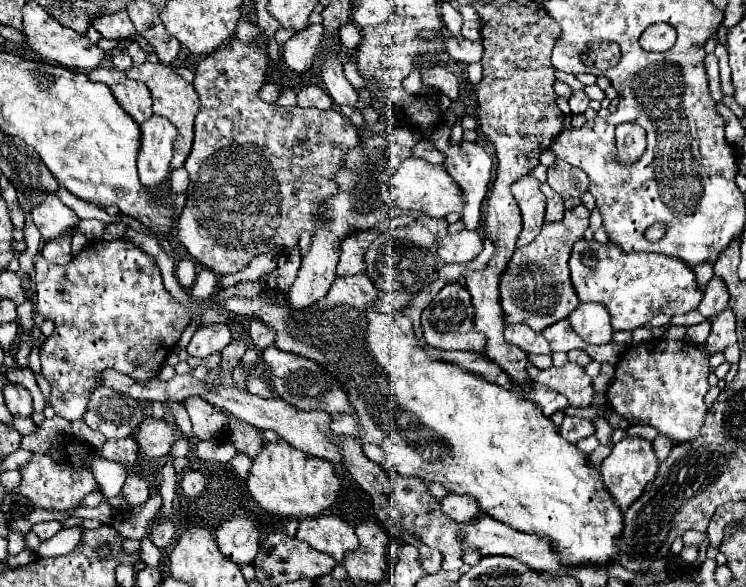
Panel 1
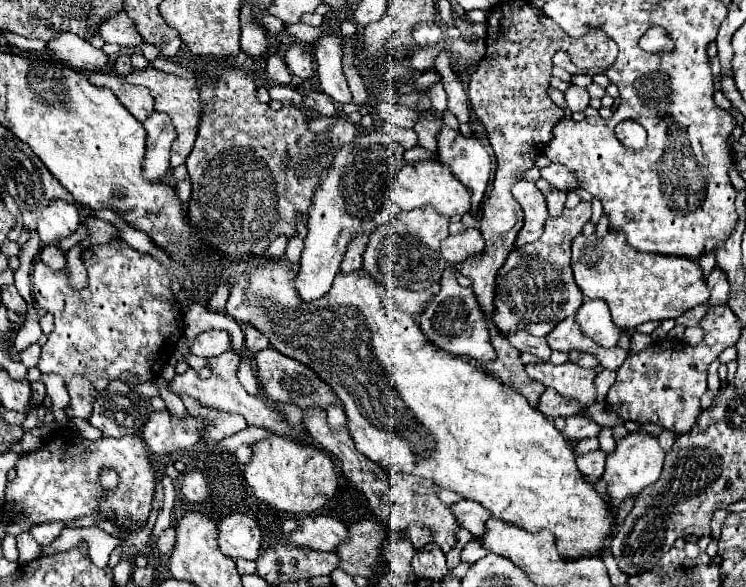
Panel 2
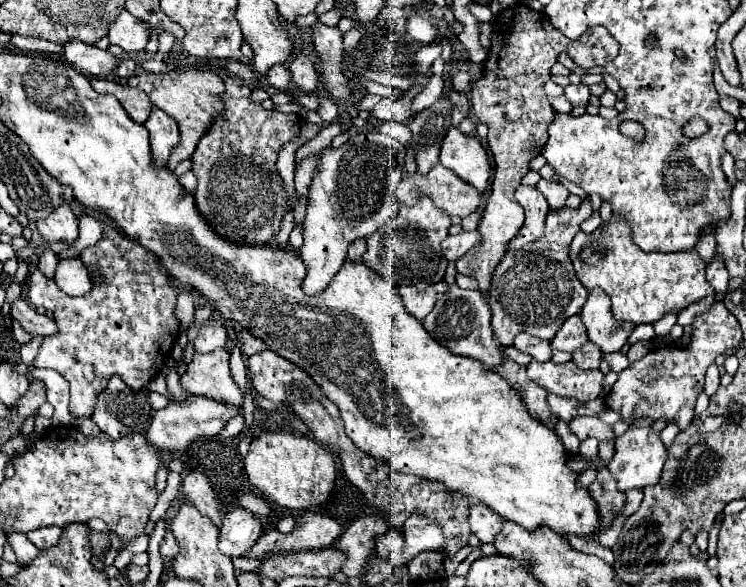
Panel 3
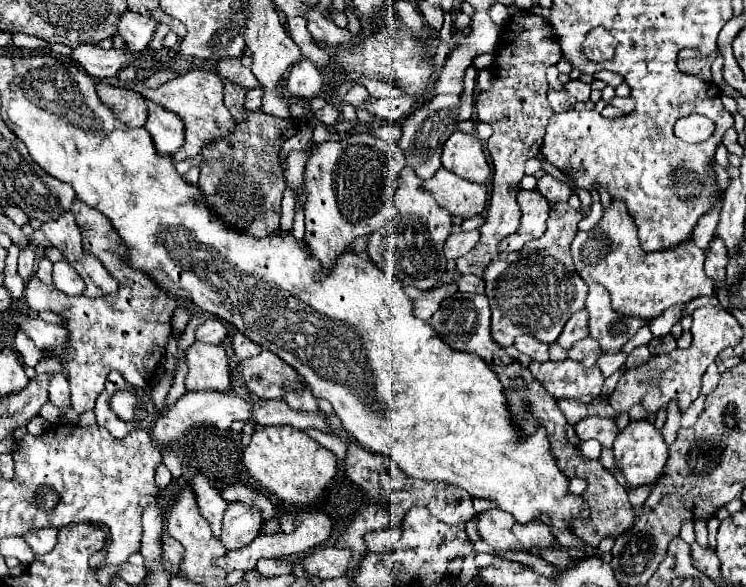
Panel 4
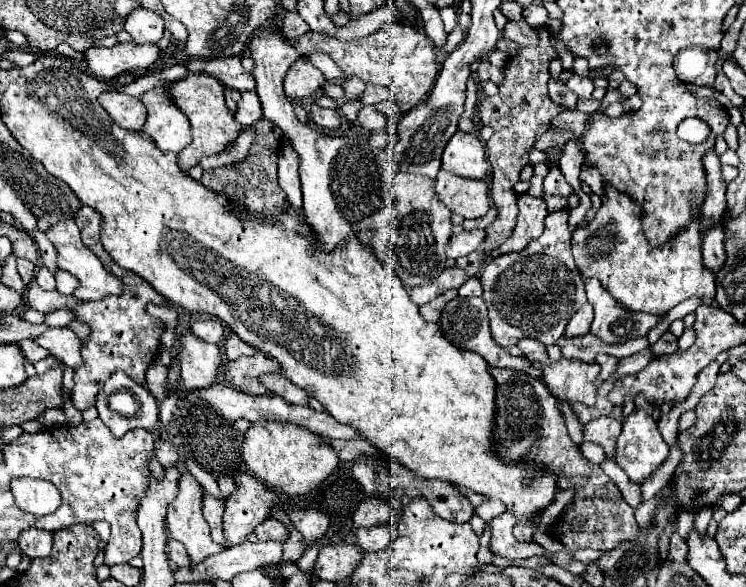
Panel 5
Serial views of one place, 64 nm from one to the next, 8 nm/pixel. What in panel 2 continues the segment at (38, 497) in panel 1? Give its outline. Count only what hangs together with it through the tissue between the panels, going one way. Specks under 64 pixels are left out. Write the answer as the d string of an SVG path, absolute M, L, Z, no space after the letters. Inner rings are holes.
M70 428L56 430L40 450L24 454L16 464L16 472L18 476L6 486L4 518L20 516L34 524L56 520L70 522L78 516L90 516L94 510L100 510L118 526L144 522L150 514L156 484L146 444L138 436L90 442ZM104 466L110 466L120 474L116 492L106 492L98 482L98 472Z

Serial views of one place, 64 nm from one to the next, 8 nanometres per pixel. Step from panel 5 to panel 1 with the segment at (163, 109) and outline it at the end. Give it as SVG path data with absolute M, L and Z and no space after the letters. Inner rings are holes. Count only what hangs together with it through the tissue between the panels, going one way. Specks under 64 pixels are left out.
M152 116L140 126L140 150L138 150L138 176L146 188L162 184L170 174L172 142L176 138L174 126L162 118Z

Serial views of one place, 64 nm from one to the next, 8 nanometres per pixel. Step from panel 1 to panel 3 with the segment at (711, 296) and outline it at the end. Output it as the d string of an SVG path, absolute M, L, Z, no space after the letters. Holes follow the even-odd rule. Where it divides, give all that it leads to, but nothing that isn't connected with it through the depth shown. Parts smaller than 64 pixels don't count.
M718 256L712 260L710 266L706 266L706 280L708 284L716 290L716 300L724 300L726 296L726 290L728 290L728 274L726 274L726 268L722 266L722 262L718 262Z

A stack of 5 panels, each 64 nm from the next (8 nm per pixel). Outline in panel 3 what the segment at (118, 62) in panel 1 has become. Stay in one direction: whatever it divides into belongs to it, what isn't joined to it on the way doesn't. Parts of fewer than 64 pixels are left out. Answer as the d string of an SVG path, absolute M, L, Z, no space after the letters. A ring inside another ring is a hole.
M126 58L126 60L122 60L118 66L116 66L116 74L118 74L118 78L122 78L122 80L126 80L126 78L130 78L132 74L134 74L134 68L136 68L136 64L134 64L134 60L130 60L130 58Z

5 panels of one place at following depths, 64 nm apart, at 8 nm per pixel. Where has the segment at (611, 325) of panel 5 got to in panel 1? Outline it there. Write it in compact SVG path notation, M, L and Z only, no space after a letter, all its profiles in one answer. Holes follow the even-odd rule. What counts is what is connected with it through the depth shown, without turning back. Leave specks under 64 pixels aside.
M578 304L578 308L566 318L572 330L588 344L606 344L612 340L610 316L604 306L598 304Z

